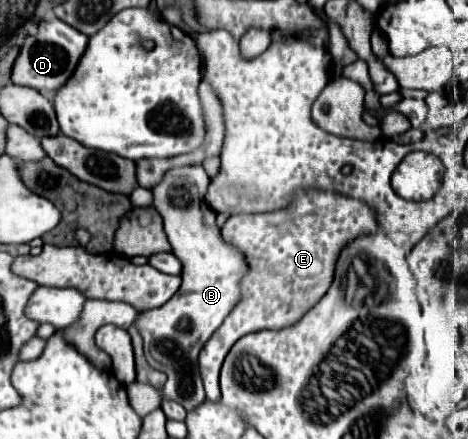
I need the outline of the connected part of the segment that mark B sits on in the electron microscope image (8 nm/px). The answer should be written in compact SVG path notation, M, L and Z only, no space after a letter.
M188 165L168 169L162 181L152 189L152 205L164 221L164 233L172 247L172 255L176 255L182 263L180 291L176 291L176 295L168 303L164 303L164 307L152 311L136 311L136 307L120 301L86 301L84 311L80 313L80 323L72 323L72 327L56 331L62 333L64 339L68 339L68 343L72 343L96 368L107 370L111 367L111 359L108 356L107 360L107 354L96 347L96 329L108 323L122 329L136 325L138 333L144 339L146 357L158 363L160 369L168 375L168 381L160 389L138 381L126 387L128 401L140 417L160 409L164 399L180 403L186 411L192 411L192 407L204 403L206 397L196 363L198 353L212 337L212 333L222 325L232 307L240 301L238 283L246 275L248 265L234 247L226 245L220 239L220 229L216 227L216 213L204 203L208 183L210 179L204 169L200 169L200 165Z

